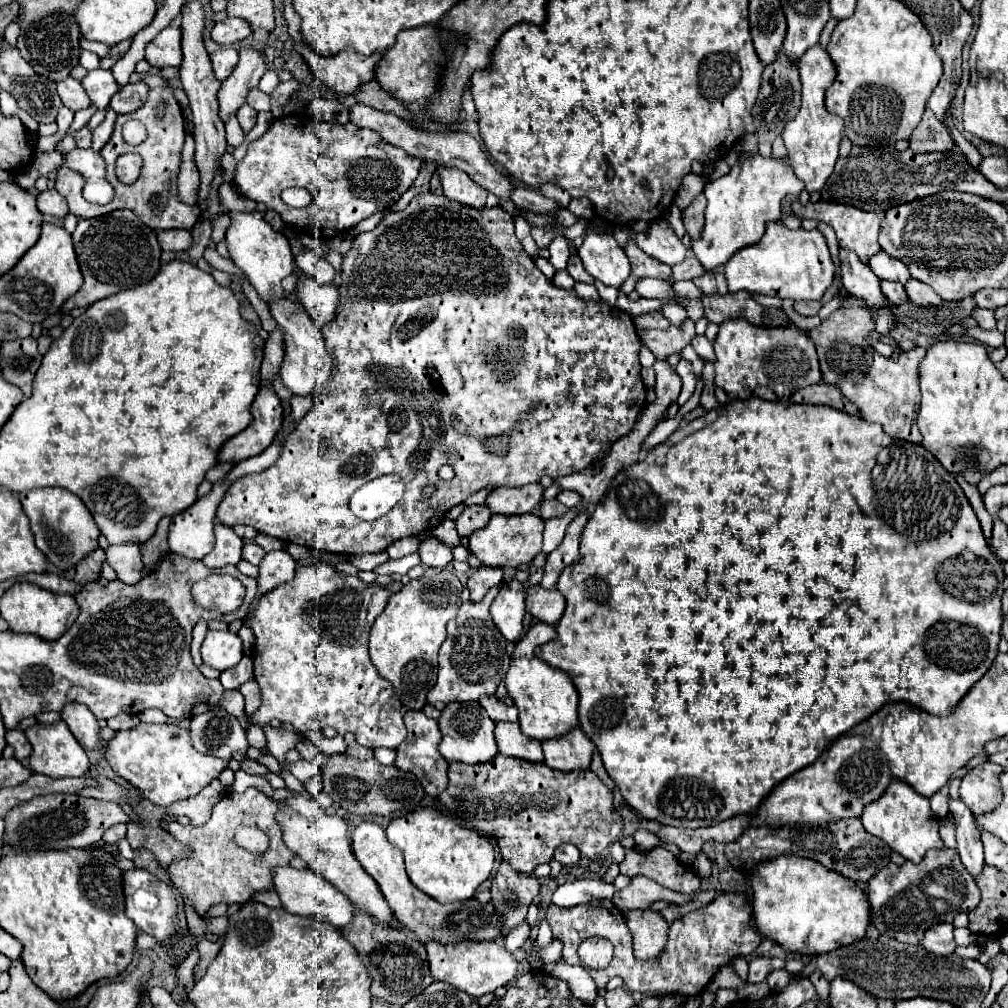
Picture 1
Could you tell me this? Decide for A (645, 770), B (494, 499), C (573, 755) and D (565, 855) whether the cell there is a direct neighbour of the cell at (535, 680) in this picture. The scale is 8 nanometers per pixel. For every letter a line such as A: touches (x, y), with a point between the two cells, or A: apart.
A: touches (559, 669)
B: apart
C: touches (561, 734)
D: apart

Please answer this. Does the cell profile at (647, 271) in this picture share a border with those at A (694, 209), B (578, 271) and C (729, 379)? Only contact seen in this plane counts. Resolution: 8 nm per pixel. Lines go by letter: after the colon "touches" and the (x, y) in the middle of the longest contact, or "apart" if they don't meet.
A: apart
B: apart
C: apart

